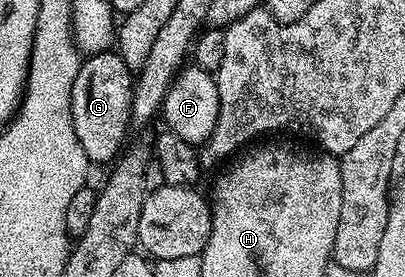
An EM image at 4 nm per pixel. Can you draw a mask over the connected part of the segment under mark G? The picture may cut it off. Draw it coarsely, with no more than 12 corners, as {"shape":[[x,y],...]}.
{"shape":[[115,50],[81,62],[72,120],[89,164],[121,154],[134,73]]}

